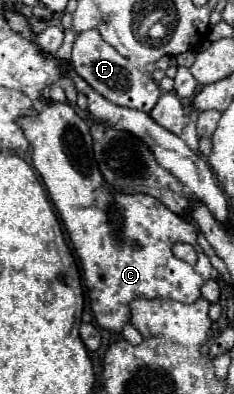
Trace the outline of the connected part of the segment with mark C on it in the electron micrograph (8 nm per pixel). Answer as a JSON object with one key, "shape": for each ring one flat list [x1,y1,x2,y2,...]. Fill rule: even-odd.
{"shape":[[40,97,38,101,42,107,38,107,34,115,18,117,16,123,32,145,32,166,39,173,45,189,50,193,50,199,56,211,60,213,64,227,72,239,72,245,80,257,81,268,84,269,84,281,88,287,91,311,94,311,98,325,102,329,120,333,122,325,128,323,130,319,128,303,136,297,146,297,146,299,162,297,162,299,172,299,180,303,194,303,194,299,200,297,200,285,206,279,218,277,218,271,212,267,208,255,198,245,198,229,192,227,192,223,188,223,186,219,162,207,162,203,158,203,158,199,150,195,114,193,112,187,102,179,98,165,94,161,88,121,78,117,76,111,68,103,48,101,44,97],[176,241,196,247,196,253,198,253,196,267,172,255,172,245]]}

